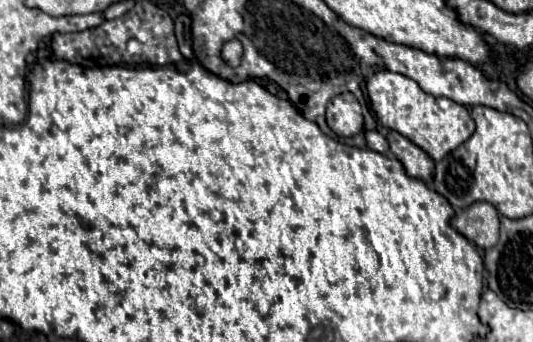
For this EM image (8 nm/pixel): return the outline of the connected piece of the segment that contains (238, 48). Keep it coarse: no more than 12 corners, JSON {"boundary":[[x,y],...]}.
{"boundary":[[228,41],[222,47],[222,59],[238,67],[242,59],[240,41]]}

